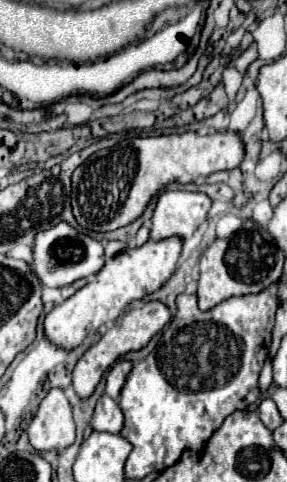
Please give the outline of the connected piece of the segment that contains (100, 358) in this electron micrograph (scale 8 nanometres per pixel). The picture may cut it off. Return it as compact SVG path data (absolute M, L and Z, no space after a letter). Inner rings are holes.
M147 301L147 303L145 303L143 307L139 307L139 309L129 309L129 311L127 311L123 317L119 317L119 319L107 329L107 333L105 333L95 345L91 345L91 347L83 353L83 357L77 361L77 365L75 365L75 369L73 369L73 387L75 387L75 393L77 393L81 399L87 399L87 397L95 391L97 383L101 381L101 375L103 375L121 355L145 347L145 345L149 343L149 339L151 339L165 323L169 323L169 321L171 321L171 311L169 311L169 307L167 307L165 303L161 303L161 301Z

